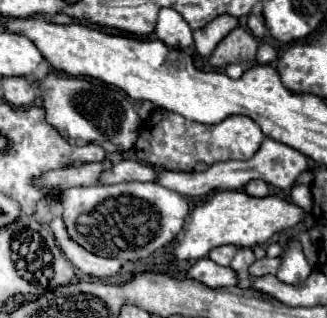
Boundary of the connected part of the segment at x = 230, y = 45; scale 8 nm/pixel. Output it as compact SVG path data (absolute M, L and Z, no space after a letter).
M235 27L211 53L213 67L225 67L227 63L253 63L259 43L255 35L245 27Z

